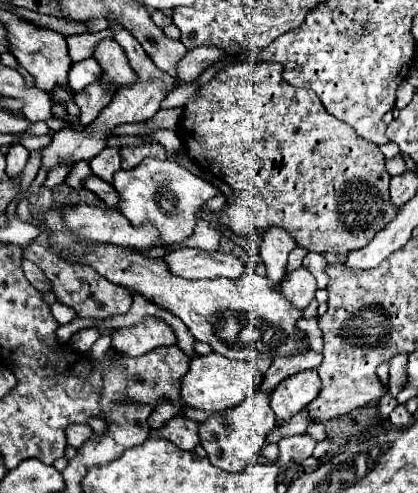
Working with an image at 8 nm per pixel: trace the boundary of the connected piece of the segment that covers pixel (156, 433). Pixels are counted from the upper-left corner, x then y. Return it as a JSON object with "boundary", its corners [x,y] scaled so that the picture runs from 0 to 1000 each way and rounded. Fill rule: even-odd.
{"boundary":[[[419,842],[385,870],[366,870],[361,886],[385,886],[385,890],[409,895],[428,911],[462,915],[467,903],[476,903],[471,878],[476,878],[476,862],[467,854],[452,854],[438,842]]]}

